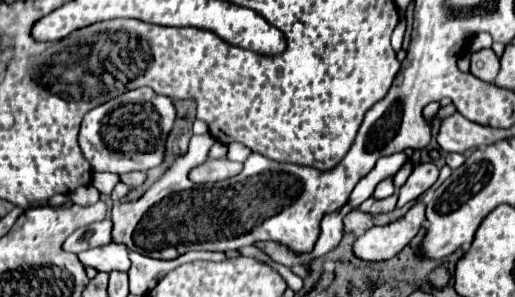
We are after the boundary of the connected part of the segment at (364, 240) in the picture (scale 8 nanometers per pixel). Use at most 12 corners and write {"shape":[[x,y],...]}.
{"shape":[[425,205],[353,243],[363,261],[395,257],[425,223]]}

